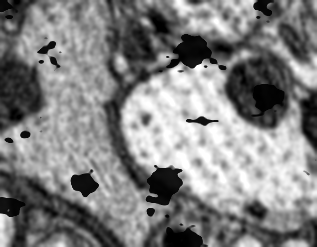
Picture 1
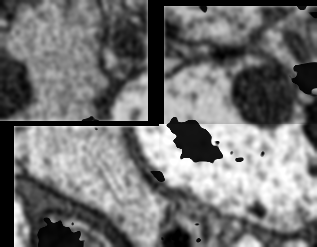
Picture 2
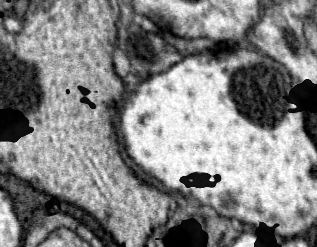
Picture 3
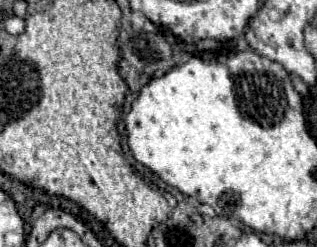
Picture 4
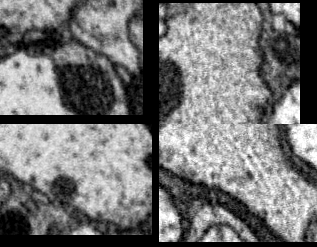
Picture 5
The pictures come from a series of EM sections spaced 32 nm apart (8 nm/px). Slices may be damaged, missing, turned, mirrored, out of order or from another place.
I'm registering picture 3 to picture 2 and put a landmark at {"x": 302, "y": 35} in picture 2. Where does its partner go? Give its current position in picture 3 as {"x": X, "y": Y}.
{"x": 297, "y": 30}

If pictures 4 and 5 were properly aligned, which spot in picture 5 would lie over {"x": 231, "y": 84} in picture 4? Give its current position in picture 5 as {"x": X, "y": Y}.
{"x": 56, "y": 75}

